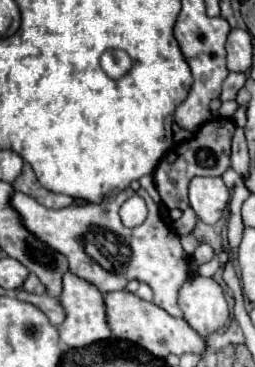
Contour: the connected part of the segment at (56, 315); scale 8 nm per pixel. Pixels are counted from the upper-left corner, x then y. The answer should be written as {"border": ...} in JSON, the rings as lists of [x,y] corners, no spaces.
{"border":[[[23,289],[17,291],[17,297],[19,297],[21,301],[27,301],[27,303],[39,307],[39,309],[51,319],[51,323],[53,323],[55,327],[59,327],[59,325],[65,321],[65,313],[63,313],[63,307],[61,307],[59,299],[55,299],[55,297],[51,297],[51,295],[27,293],[27,291],[23,291]]]}

